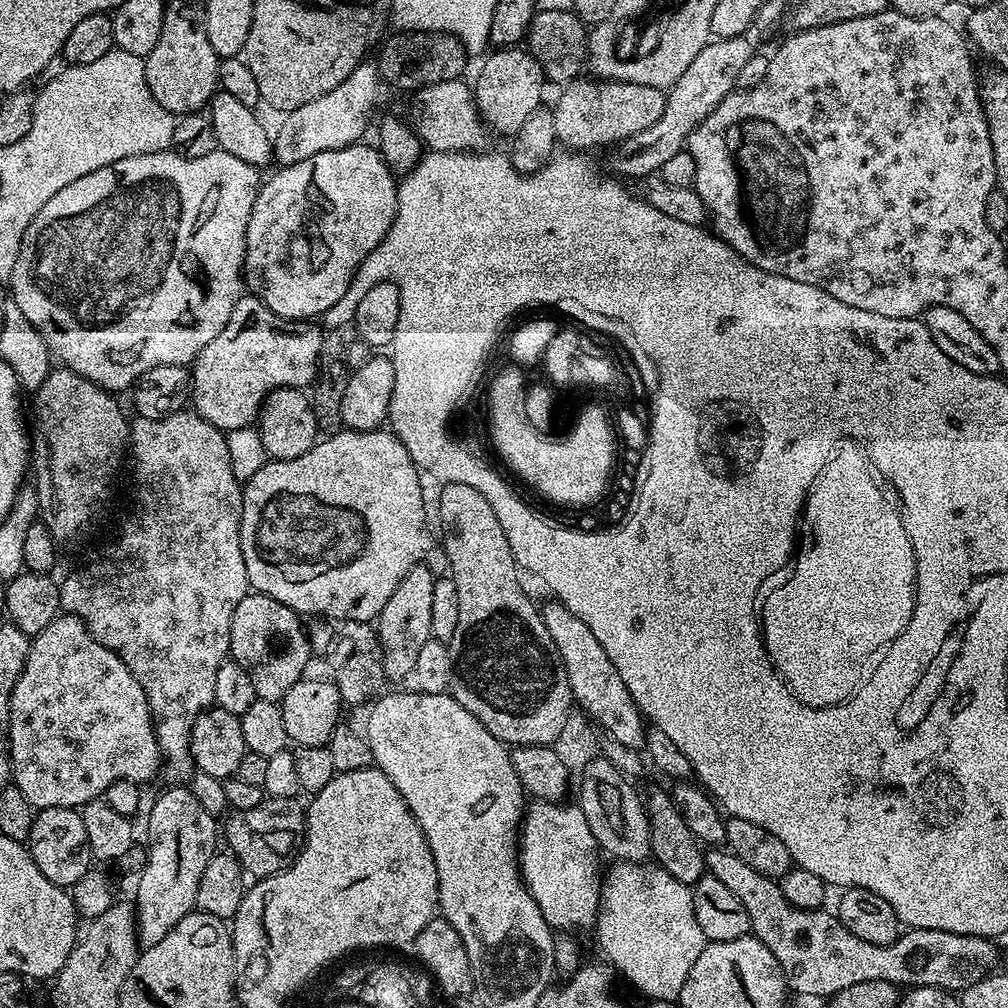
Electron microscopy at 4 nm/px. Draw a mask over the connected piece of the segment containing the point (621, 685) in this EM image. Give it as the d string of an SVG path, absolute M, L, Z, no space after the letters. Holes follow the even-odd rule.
M551 602L543 605L544 625L548 628L550 638L554 638L558 654L564 660L566 678L572 683L572 698L578 702L587 715L593 717L598 724L611 732L624 746L641 751L644 746L646 721L638 714L634 698L626 690L626 682L612 668L610 658L602 650L598 638L565 604ZM581 704L581 705L580 705Z

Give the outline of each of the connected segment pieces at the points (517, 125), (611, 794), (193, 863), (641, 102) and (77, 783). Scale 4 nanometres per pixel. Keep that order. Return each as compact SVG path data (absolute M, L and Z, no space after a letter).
M520 46L489 51L482 63L484 65L474 83L476 109L480 111L481 120L493 133L501 132L505 138L511 138L518 130L522 130L522 122L526 122L526 118L530 118L530 114L541 107L543 100L540 99L546 87L544 71L532 53Z
M603 759L590 761L579 780L579 807L582 814L586 814L586 826L590 826L590 834L594 834L597 845L620 862L638 864L647 861L652 855L648 814L642 796L632 789L633 781Z
M168 786L148 812L148 857L136 884L134 905L136 930L141 949L162 942L186 914L196 908L198 882L206 871L206 862L218 850L217 817L202 810L202 802L194 798L191 787Z
M573 81L565 87L558 104L553 107L557 141L576 152L617 145L628 137L650 128L666 104L665 93L658 88L624 81Z
M60 614L31 637L26 666L22 666L18 682L14 682L6 731L8 758L12 761L11 783L26 794L26 802L30 802L36 810L79 810L90 801L101 799L114 782L133 780L143 785L144 780L150 779L162 768L150 706L138 678L130 674L126 662L122 662L114 650L106 650L102 642L93 638L90 630L86 630L76 616Z

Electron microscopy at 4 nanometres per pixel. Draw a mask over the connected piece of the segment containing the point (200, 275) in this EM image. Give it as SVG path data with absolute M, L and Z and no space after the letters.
M169 150L122 158L118 162L110 162L110 166L102 166L102 170L82 174L82 178L58 190L58 194L54 194L38 214L34 214L34 222L30 222L16 251L14 270L6 277L11 303L16 304L26 322L42 334L49 353L63 367L82 374L107 392L120 394L123 388L124 391L131 389L132 384L154 366L191 365L197 354L219 334L222 326L226 326L230 310L234 310L242 295L246 226L262 183L262 176L256 172L259 172L257 165L242 162L242 158L234 158L234 154L229 152L217 150L202 158L185 158L175 150Z

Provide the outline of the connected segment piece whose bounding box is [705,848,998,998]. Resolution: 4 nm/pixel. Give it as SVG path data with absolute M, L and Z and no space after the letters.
M709 849L705 853L705 867L712 876L725 883L746 907L746 912L750 916L751 933L778 959L779 966L784 972L785 983L793 993L830 998L834 993L846 989L847 986L870 981L886 981L899 988L936 987L947 992L961 992L995 969L993 966L998 958L998 952L993 945L995 943L989 937L913 928L903 931L898 939L886 947L874 946L873 943L865 942L862 938L851 934L846 926L842 926L839 917L833 913L831 915L828 910L804 911L792 906L786 896L782 894L777 881L759 874L730 850Z

